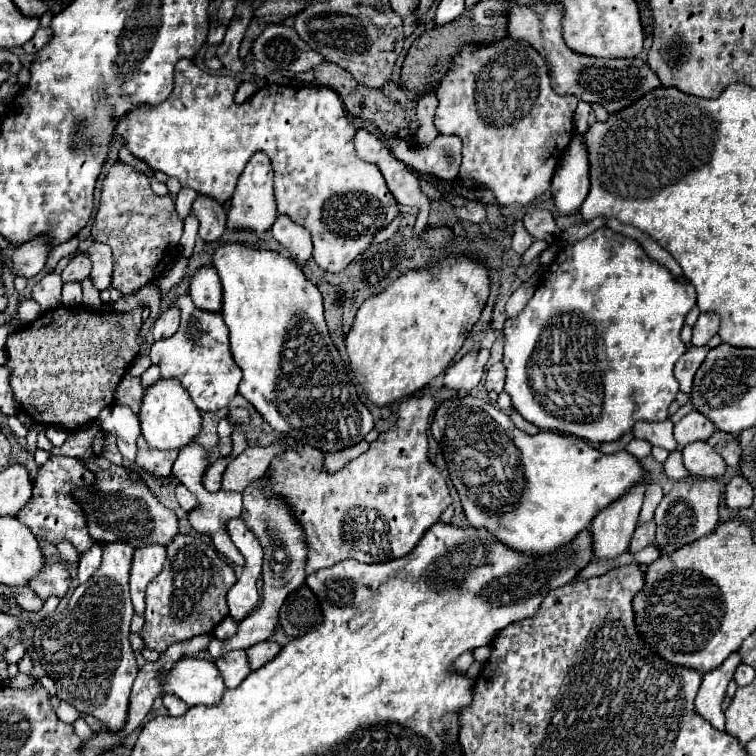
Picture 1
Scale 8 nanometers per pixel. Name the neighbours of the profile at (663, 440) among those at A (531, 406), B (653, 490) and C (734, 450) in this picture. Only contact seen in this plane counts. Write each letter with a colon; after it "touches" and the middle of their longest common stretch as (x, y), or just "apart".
A: touches (647, 421)
B: apart
C: apart

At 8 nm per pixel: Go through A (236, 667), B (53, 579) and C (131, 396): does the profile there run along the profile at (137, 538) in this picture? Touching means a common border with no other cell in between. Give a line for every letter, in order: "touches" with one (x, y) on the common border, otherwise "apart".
A: apart
B: apart
C: apart

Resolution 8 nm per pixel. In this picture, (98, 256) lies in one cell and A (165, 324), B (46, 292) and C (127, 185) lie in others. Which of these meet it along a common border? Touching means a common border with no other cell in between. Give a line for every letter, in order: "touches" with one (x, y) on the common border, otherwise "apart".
A: apart
B: apart
C: touches (112, 257)

